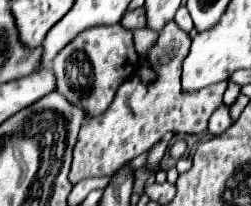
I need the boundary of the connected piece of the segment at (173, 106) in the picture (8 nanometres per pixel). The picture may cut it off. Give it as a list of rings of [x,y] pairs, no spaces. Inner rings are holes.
[[[169,21],[155,41],[155,45],[147,51],[145,59],[149,67],[155,71],[155,79],[151,83],[143,83],[141,77],[127,79],[119,89],[111,103],[111,107],[91,117],[79,133],[73,165],[71,165],[71,183],[79,183],[87,177],[103,177],[113,175],[121,165],[139,157],[149,147],[153,147],[167,131],[171,133],[187,133],[197,135],[207,129],[207,121],[211,113],[223,105],[223,93],[227,85],[211,85],[201,91],[184,91],[181,86],[182,63],[191,47],[189,33],[181,31],[175,21]]]

